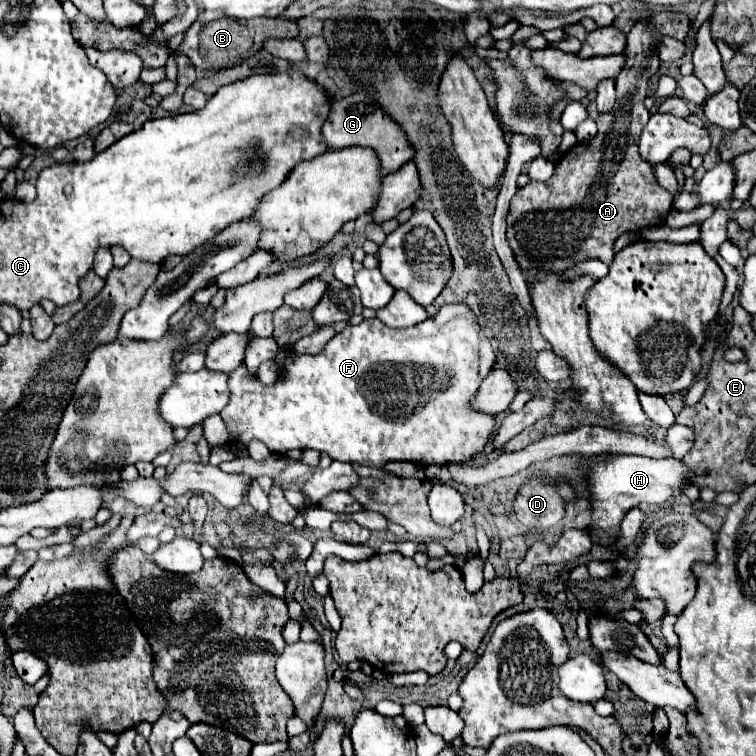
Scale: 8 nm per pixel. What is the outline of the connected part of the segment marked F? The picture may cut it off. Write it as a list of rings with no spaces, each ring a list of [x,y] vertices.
[[[446,304],[434,318],[428,318],[412,328],[388,328],[378,318],[362,320],[358,326],[348,326],[334,336],[322,354],[304,356],[288,354],[288,378],[276,382],[276,388],[260,384],[248,376],[246,366],[238,366],[230,374],[230,402],[220,412],[230,438],[248,444],[252,438],[262,440],[270,452],[282,454],[290,448],[314,448],[328,452],[340,462],[358,462],[378,468],[390,460],[408,460],[418,466],[466,462],[484,452],[496,420],[490,414],[470,408],[482,380],[496,362],[490,340],[480,332],[476,314],[466,304]]]

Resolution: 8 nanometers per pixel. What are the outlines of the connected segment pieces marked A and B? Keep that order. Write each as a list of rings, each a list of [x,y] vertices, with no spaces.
[[[658,12],[644,22],[636,22],[628,34],[624,68],[616,76],[616,104],[598,116],[598,134],[590,142],[576,144],[556,164],[550,180],[532,180],[514,194],[506,218],[506,236],[528,280],[544,278],[548,270],[564,272],[588,258],[612,264],[614,242],[620,234],[664,226],[664,216],[670,214],[674,196],[658,186],[652,166],[638,154],[638,138],[650,116],[642,100],[646,98],[650,76],[660,68],[656,46],[664,36],[684,40],[688,30],[688,16],[674,12]]]
[[[202,12],[196,22],[186,32],[184,42],[170,54],[166,64],[166,78],[174,80],[176,72],[176,54],[184,52],[196,68],[200,70],[226,70],[232,66],[242,64],[246,58],[256,54],[262,48],[262,42],[266,38],[298,38],[298,24],[284,18],[254,18],[254,20],[242,20],[242,18],[228,18],[216,12]]]

